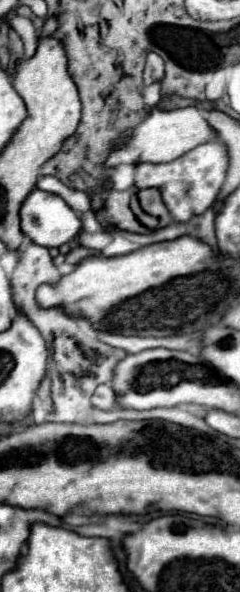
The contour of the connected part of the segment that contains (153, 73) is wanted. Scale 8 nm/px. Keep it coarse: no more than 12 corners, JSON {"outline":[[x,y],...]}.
{"outline":[[150,52],[144,68],[144,84],[164,80],[164,62]]}

